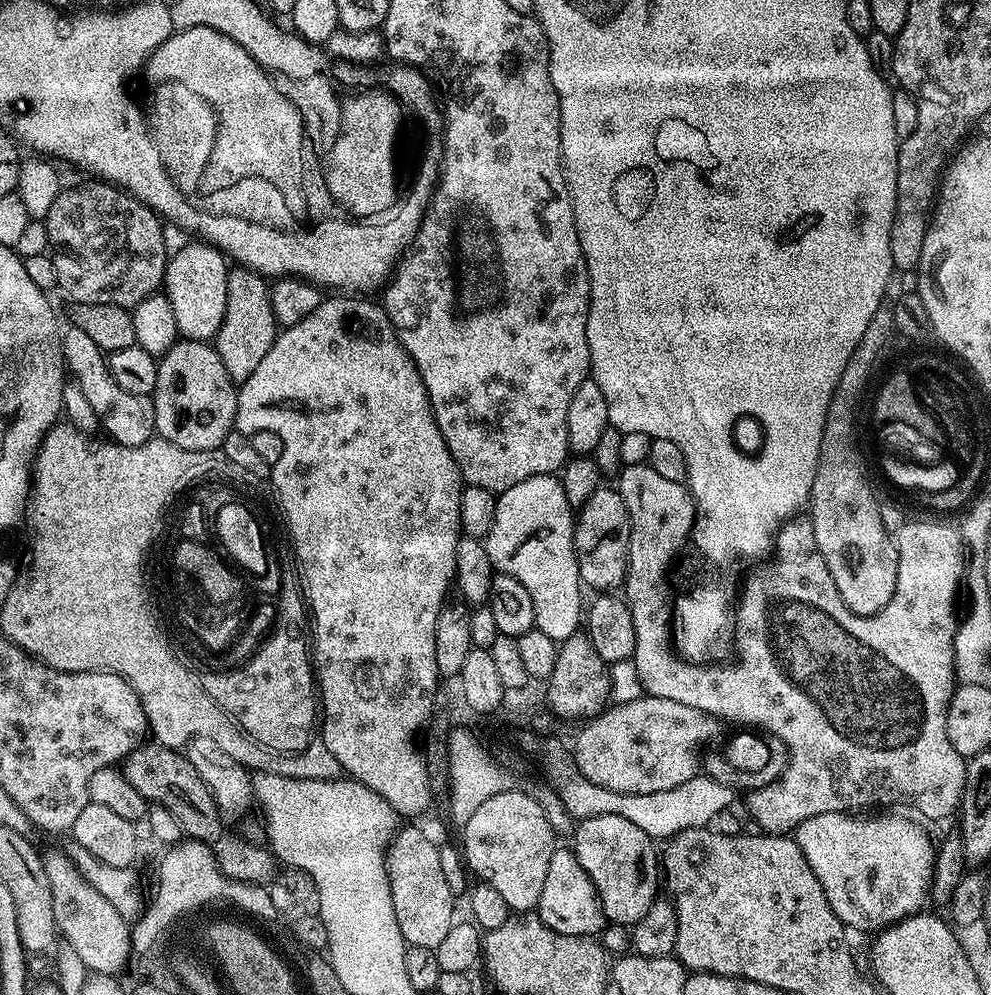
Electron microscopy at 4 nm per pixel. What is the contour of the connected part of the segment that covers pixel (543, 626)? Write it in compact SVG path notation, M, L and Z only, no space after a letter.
M559 475L535 476L496 496L494 522L483 544L496 572L505 572L526 586L534 601L536 628L563 642L582 628L580 571L574 546L574 505L562 490Z

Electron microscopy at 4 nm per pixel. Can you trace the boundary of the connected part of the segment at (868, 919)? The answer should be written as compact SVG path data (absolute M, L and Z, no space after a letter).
M818 814L794 829L796 845L818 874L836 917L849 929L871 934L901 920L900 888L914 887L916 876L931 877L934 865L928 836L914 821L904 816L876 815L880 814Z

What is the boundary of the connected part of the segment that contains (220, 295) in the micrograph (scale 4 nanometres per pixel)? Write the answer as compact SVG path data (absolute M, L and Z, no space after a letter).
M186 242L177 252L169 255L164 268L162 290L174 306L174 318L178 321L180 336L186 340L212 342L226 314L226 282L230 264L217 245L196 243L200 244Z

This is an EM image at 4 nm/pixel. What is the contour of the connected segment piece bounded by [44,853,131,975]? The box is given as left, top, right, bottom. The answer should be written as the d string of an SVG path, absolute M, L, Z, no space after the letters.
M64 853L48 856L44 861L50 878L54 918L57 931L66 938L67 947L75 950L87 971L95 975L117 975L131 953L131 929L118 910L80 876L76 865Z

